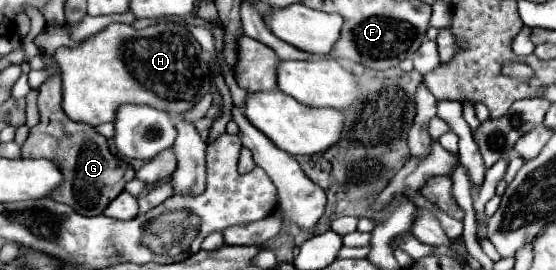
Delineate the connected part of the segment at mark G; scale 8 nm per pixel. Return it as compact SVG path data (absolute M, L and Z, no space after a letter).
M54 60L50 66L54 68L54 76L40 86L38 98L42 122L32 128L30 138L24 142L22 158L46 158L60 166L60 170L64 172L64 184L52 194L56 202L72 206L78 214L102 214L104 208L124 190L126 182L134 178L136 172L128 162L118 162L120 158L110 152L108 140L98 134L94 126L88 126L86 122L72 122L64 114L60 106L60 68Z

